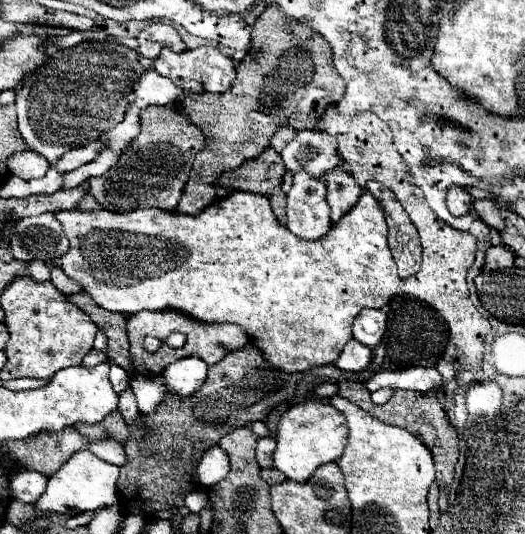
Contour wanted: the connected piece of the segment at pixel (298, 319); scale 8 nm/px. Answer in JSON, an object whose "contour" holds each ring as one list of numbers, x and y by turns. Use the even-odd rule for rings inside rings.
{"contour":[[233,192,227,198,213,202,197,216,187,216,187,214,157,210,157,208,139,208,139,210,133,210,127,214,117,214,117,212,107,212,107,210,85,212,85,210,73,208,73,210,55,212,55,218,61,222,61,228,69,240,69,250,61,256,61,268,69,278,73,278,75,282,81,284,81,288,93,298,93,302,97,306,101,306,109,312,121,312,121,314,137,314,141,310,155,312,155,310,175,308,183,314,193,316,195,320,239,324,241,328,245,328,251,342,263,350,263,356,273,366,277,366,285,372,305,372,315,366,333,364,339,358,343,346,353,338,351,326,353,326,353,320,357,318,357,314,365,308,383,308,385,304,389,304,389,300,397,294,397,288,401,284,401,278,397,276,397,266,395,266,389,246,387,246,387,222,385,222,383,210,381,210,379,202,369,192,365,192,359,198,359,202,353,206,353,210,349,210,337,224,333,224,331,232,327,232,317,242,301,240,301,238,293,236,285,226,277,226,277,218,271,210,269,198,259,196,259,194,251,194,251,192]]}

